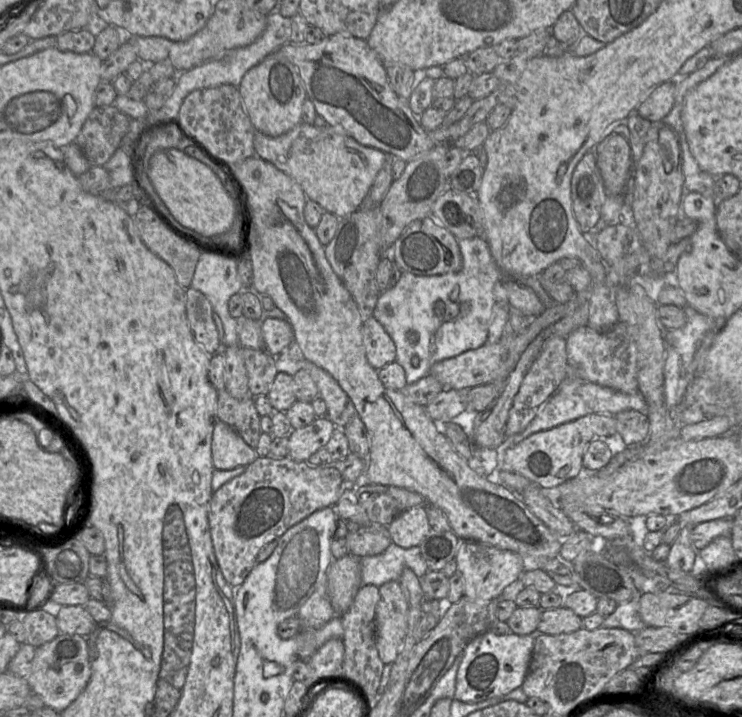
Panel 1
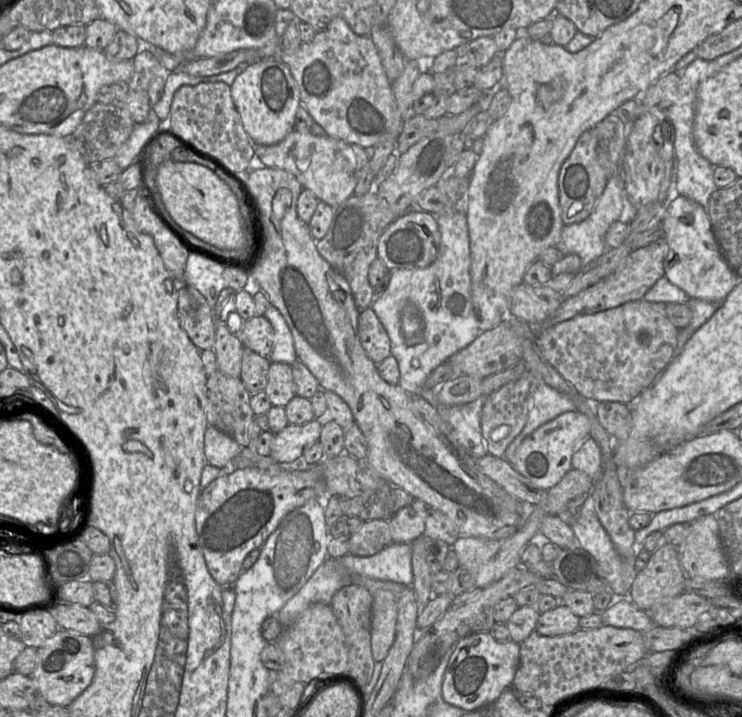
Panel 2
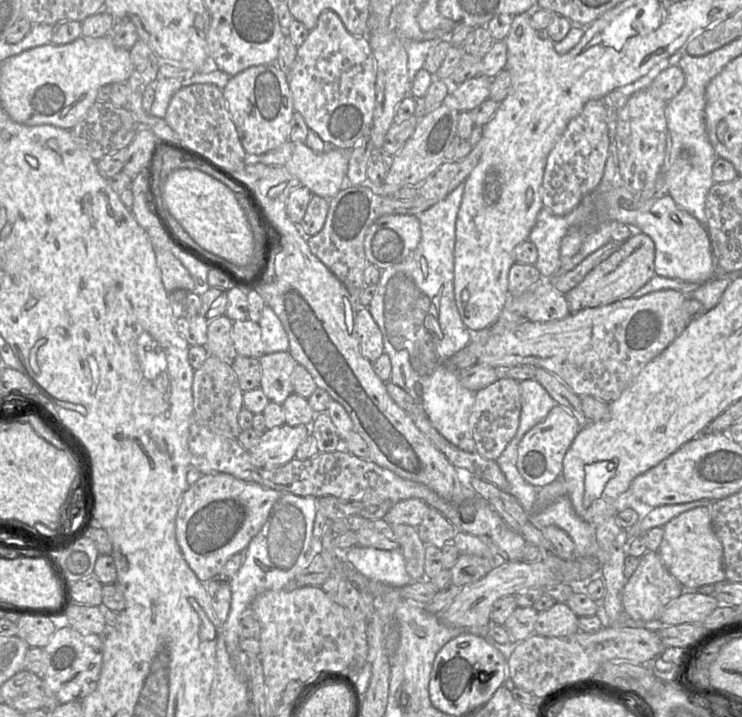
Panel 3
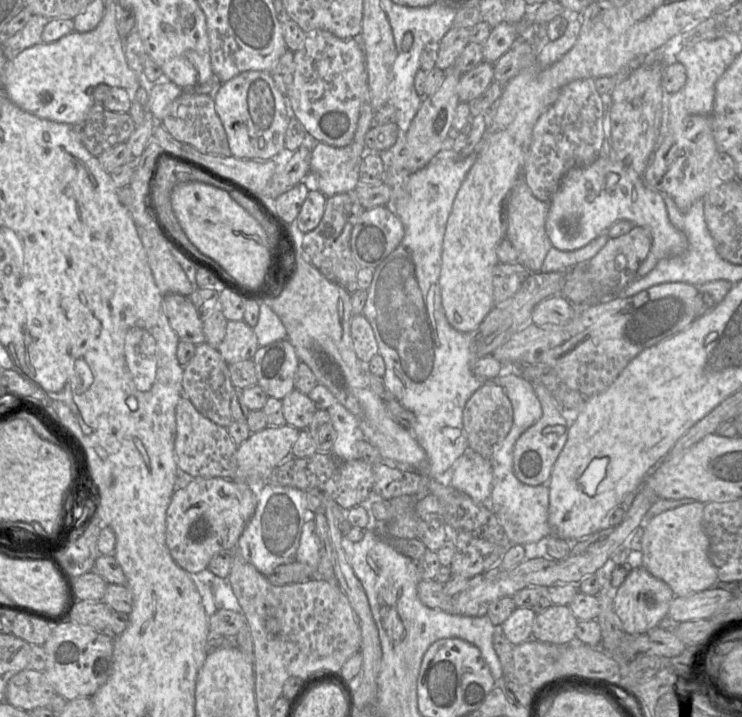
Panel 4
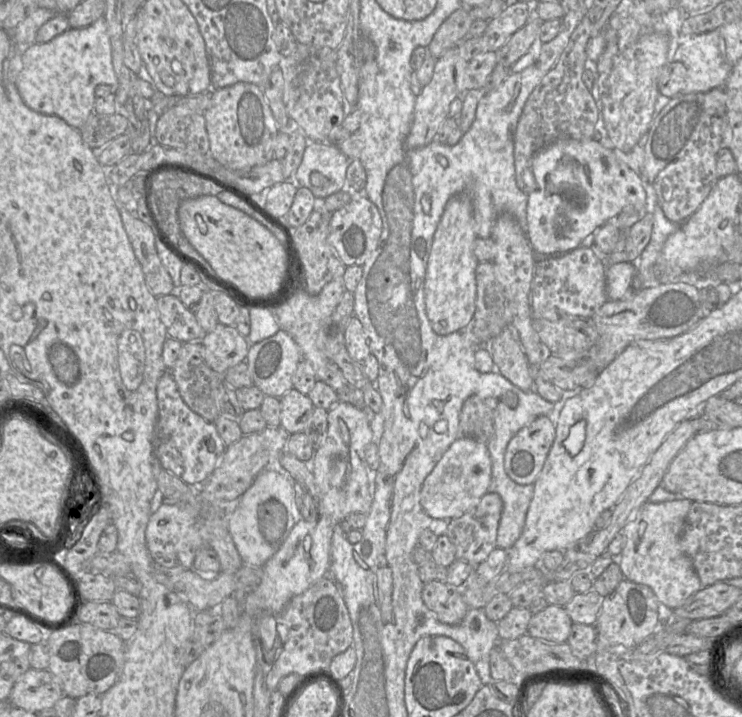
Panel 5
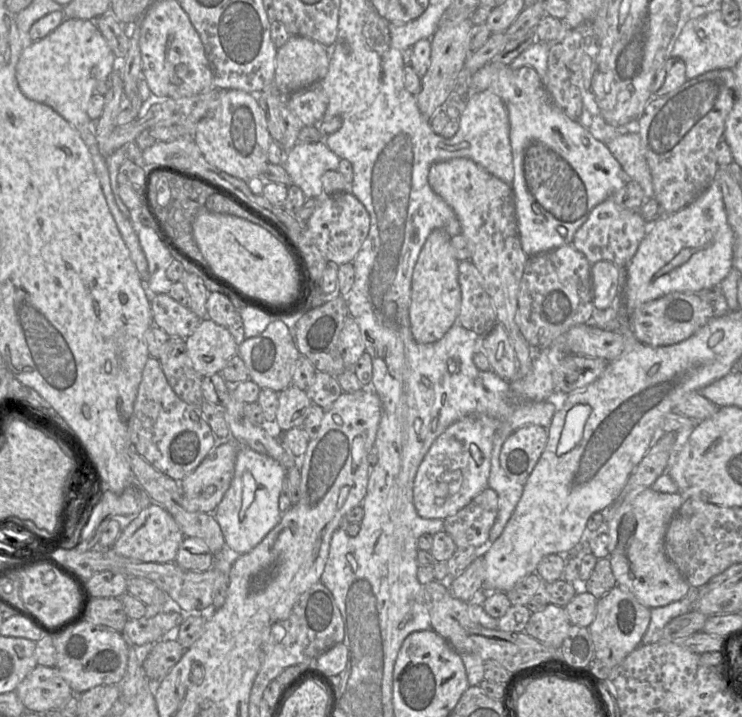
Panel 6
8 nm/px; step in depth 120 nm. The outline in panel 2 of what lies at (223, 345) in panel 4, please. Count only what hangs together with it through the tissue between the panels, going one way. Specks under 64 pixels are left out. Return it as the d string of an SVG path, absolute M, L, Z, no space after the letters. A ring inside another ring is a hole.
M254 316L246 320L238 336L245 348L265 358L270 355L273 348L274 330L264 316Z

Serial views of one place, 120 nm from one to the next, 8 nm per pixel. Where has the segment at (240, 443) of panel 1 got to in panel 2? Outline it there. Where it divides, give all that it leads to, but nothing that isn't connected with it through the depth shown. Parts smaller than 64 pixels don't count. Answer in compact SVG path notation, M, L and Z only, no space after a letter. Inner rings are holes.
M208 425L204 434L204 452L207 463L218 467L233 465L234 459L243 451L243 447L232 437L214 426Z

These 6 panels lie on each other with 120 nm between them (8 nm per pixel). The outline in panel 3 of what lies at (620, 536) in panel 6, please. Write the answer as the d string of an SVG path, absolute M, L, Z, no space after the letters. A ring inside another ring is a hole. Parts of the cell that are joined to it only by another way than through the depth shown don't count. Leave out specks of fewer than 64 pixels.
M697 507L681 513L666 523L663 531L657 552L663 565L684 590L696 590L704 585L726 581L723 546L714 532L710 507Z

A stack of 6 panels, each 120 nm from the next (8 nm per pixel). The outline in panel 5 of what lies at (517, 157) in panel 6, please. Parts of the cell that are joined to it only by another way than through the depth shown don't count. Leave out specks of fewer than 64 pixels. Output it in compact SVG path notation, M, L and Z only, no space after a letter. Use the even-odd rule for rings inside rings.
M595 139L556 141L535 153L531 168L536 187L528 195L525 234L536 256L566 253L587 243L598 227L614 220L625 207L648 210L647 181Z

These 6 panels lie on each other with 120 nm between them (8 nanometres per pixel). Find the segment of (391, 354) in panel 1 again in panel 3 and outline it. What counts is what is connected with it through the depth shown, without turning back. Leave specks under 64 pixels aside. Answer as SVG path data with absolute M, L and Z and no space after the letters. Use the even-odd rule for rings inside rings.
M359 307L357 312L357 337L361 354L371 363L383 353L383 336L367 307Z

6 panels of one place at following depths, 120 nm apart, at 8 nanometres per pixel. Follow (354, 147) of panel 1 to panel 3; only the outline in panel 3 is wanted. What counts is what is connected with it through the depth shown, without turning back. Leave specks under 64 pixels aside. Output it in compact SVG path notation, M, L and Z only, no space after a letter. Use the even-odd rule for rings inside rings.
M288 140L278 148L271 150L259 157L259 161L266 166L283 166L285 167L294 177L296 177L300 185L308 188L313 195L323 197L330 200L337 193L344 188L347 184L347 172L348 172L348 153L337 148L330 148L327 152L316 153L311 150L305 142L294 142Z

